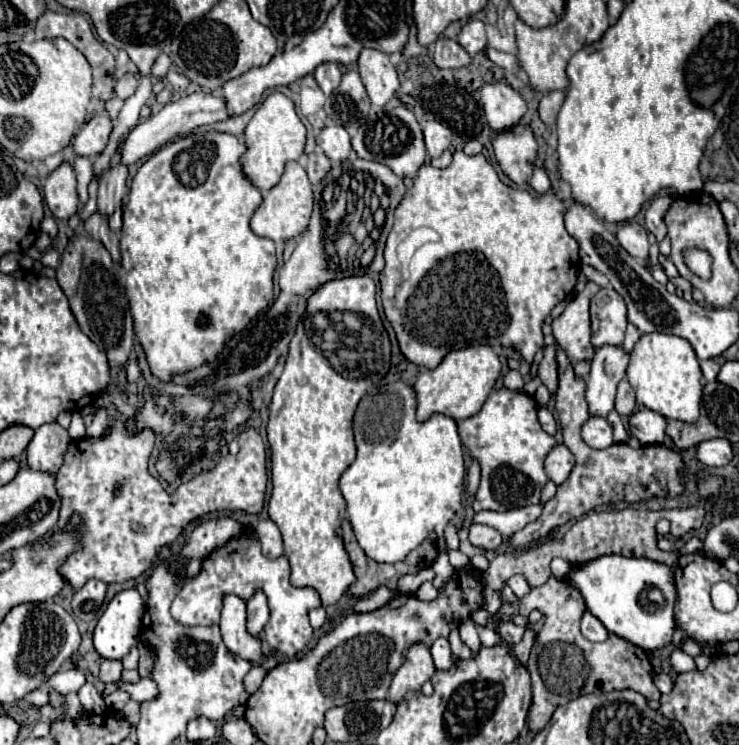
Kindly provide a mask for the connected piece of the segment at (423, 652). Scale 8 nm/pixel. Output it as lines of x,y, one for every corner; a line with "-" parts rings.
422,641
412,643
406,649
406,657
400,669
394,673
394,679
388,691
388,699
398,703
406,691
420,689
424,681
430,681
434,671
436,669
434,669
434,659
430,655
430,647

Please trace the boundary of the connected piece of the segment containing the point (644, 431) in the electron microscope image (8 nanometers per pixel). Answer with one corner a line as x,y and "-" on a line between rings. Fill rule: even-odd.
650,409
636,411
630,415
630,433
642,443
642,445
662,445
666,435
666,419
660,413
654,413

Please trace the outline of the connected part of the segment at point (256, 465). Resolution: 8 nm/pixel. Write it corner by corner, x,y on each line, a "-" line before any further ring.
112,419
110,433
100,437
84,437
74,439
68,445
68,451
64,453
64,463
60,471
56,473
56,489
60,495
60,517
56,523
56,531
66,531
72,517
80,517
80,525
76,527
76,535
82,543
80,551
74,551
66,563
60,567
62,579
78,591
88,579
100,579
104,583
124,583
128,579
136,579
148,571
148,567
154,563
158,551
172,543
182,529
196,517
202,517
206,513
214,513
218,509
222,511
246,511
246,513
260,513
264,507
264,491
266,491
266,453
264,443
258,431
248,429
238,435
240,451
236,455
226,455
220,459
220,463
192,481
178,487
174,495
168,495
162,485
148,473
148,459
154,449
154,433
150,429
130,431
124,421

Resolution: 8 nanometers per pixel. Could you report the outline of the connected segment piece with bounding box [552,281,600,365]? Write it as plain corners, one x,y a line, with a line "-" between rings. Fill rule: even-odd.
588,281
580,293
566,305
564,313
552,321
552,335
556,345
566,351
572,365
584,359
592,359
594,345
590,343
590,315
588,305
592,295
600,287
594,281

